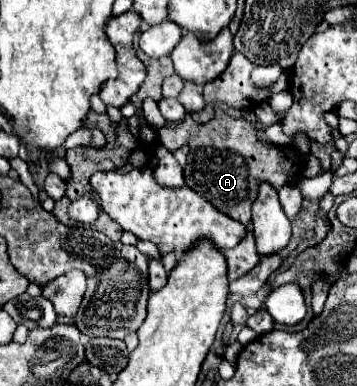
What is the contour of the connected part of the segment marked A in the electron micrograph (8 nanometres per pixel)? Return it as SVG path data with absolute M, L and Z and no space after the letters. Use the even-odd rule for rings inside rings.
M217 109L215 117L205 125L197 125L189 115L185 115L179 125L163 125L157 129L157 137L163 145L167 145L167 141L177 141L175 145L189 143L187 163L183 167L185 185L203 195L203 199L207 199L217 211L243 225L251 223L251 203L257 197L261 181L269 181L279 189L285 183L297 183L305 171L303 157L297 151L291 147L281 149L275 145L261 145L249 121L229 117L221 109Z

